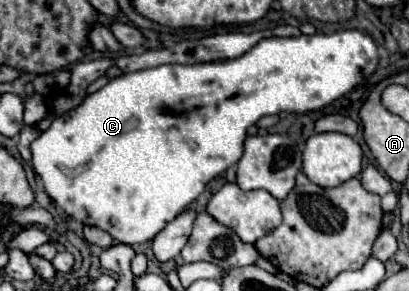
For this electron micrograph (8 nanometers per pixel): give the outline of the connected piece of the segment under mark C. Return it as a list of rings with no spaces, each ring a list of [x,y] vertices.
[[[338,30],[332,34],[312,34],[312,36],[298,36],[298,38],[264,38],[256,46],[252,46],[246,54],[234,58],[234,60],[220,60],[220,62],[204,62],[204,64],[162,64],[156,68],[146,68],[130,74],[122,74],[118,78],[112,78],[104,88],[100,88],[94,94],[88,94],[80,106],[74,110],[56,116],[48,130],[44,130],[32,144],[32,168],[36,176],[44,182],[46,194],[52,198],[56,208],[60,208],[68,218],[92,224],[102,230],[106,230],[114,240],[122,244],[142,244],[152,240],[168,222],[172,222],[192,200],[196,200],[206,184],[222,174],[226,168],[234,166],[244,148],[246,130],[256,124],[262,116],[278,114],[278,112],[314,112],[322,110],[330,102],[338,100],[340,96],[354,90],[362,80],[366,80],[378,66],[378,46],[372,36],[360,32],[360,30]]]

